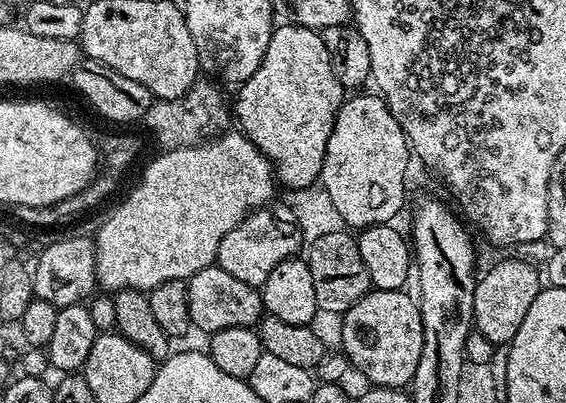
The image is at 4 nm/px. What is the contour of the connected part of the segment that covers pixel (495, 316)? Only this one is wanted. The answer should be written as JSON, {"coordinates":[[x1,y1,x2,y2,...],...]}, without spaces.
{"coordinates":[[505,259,497,263,485,276,478,278,473,285,473,321,472,326,487,341,494,345,512,343,515,333,519,333,519,325,523,325,523,317,527,317,527,309,531,309,531,301,543,289,543,275,525,259]]}

